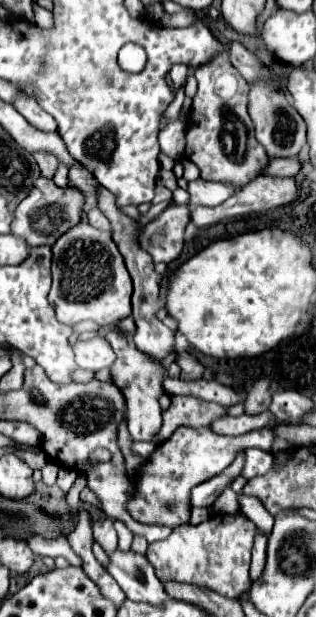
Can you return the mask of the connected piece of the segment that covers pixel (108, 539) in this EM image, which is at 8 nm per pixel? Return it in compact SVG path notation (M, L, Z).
M100 517L92 523L92 529L94 529L94 541L98 541L102 549L116 549L118 535L114 529L114 519Z

